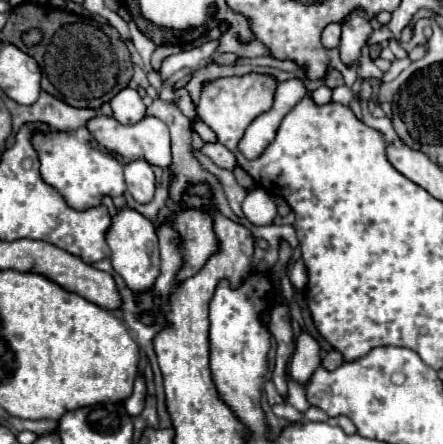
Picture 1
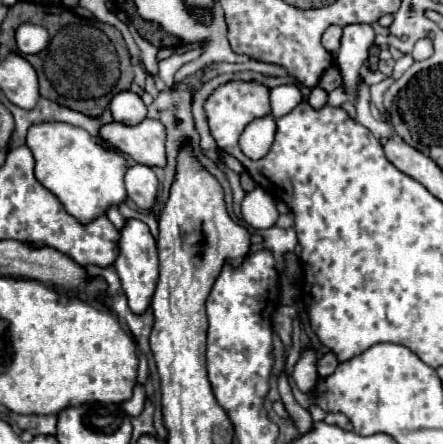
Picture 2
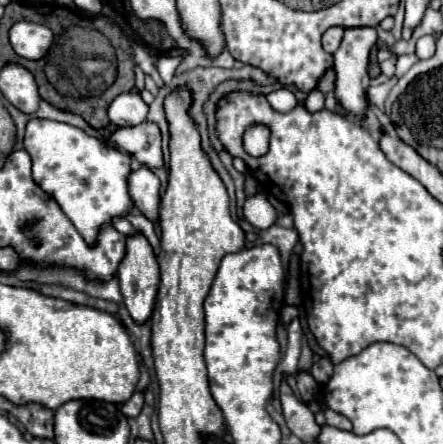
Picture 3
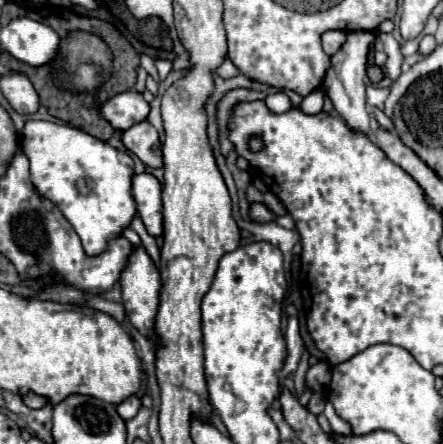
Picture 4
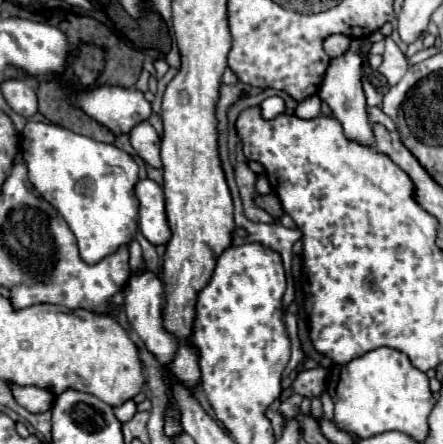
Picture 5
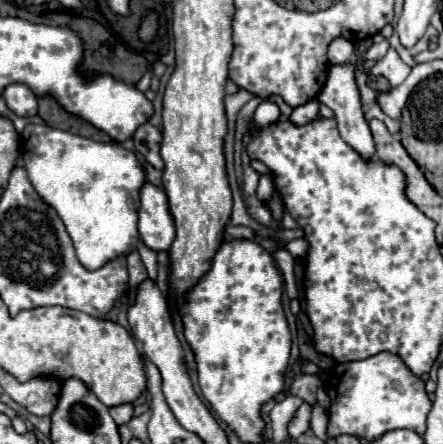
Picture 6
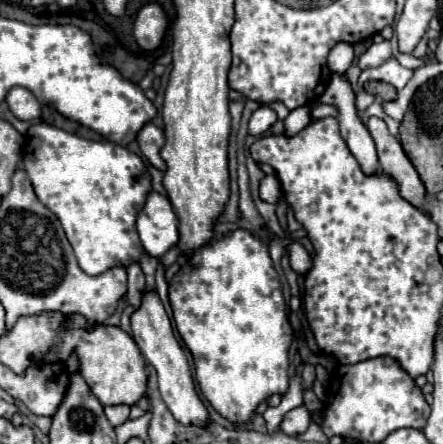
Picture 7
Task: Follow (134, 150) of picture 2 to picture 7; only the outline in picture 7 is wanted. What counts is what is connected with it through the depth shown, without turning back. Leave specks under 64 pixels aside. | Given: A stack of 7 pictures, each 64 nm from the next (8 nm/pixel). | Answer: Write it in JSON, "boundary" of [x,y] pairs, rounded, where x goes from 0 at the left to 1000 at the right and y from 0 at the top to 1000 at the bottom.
{"boundary":[[[334,275],[316,302],[312,302],[312,324],[316,324],[316,338],[321,347],[334,356],[334,365],[357,378],[357,383],[375,383],[375,369],[370,360],[361,356],[361,338],[370,329],[370,297],[361,288],[352,288],[343,275]]]}

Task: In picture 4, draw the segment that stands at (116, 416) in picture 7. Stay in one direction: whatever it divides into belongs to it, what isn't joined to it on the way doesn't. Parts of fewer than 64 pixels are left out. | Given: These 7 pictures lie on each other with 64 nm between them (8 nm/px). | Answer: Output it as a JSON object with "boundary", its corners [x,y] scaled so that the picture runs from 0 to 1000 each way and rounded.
{"boundary":[[[293,892],[289,901],[280,901],[275,910],[262,914],[262,928],[271,932],[275,946],[293,946],[293,941],[302,941],[312,923],[316,923],[316,896],[312,896],[312,892]]]}

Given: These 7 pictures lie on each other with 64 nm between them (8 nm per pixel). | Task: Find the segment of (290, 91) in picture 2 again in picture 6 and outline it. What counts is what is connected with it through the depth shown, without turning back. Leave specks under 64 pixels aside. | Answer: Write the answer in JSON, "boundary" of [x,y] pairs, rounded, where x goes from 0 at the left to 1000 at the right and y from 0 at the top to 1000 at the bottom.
{"boundary":[[[596,225],[596,230],[578,243],[573,266],[569,266],[569,279],[573,279],[573,288],[600,288],[600,284],[619,279],[628,266],[632,266],[628,239],[614,234],[609,225]]]}

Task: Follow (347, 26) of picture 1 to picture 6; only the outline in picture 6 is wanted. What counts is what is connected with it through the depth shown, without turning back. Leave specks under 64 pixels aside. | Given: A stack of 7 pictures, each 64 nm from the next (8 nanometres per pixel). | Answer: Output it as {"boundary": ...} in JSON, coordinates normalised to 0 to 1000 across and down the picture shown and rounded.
{"boundary":[[[795,144],[745,149],[736,194],[718,212],[718,230],[736,234],[740,243],[754,248],[754,266],[763,275],[763,293],[767,293],[767,306],[777,311],[777,320],[786,329],[795,329],[813,347],[817,360],[826,360],[826,365],[844,360],[849,356],[849,333],[844,333],[844,315],[840,315],[840,297],[831,288],[831,275],[822,270],[822,257],[817,257],[817,230],[813,230],[804,180],[799,180],[799,149]]]}

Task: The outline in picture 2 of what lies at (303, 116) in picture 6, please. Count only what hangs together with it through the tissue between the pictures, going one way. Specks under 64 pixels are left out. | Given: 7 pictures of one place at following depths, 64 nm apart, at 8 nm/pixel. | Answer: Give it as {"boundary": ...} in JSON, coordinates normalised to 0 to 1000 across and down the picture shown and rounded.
{"boundary":[[[713,194],[713,198],[704,198],[704,212],[695,221],[695,234],[704,243],[727,243],[736,234],[736,221],[740,221],[740,212],[722,194]]]}

